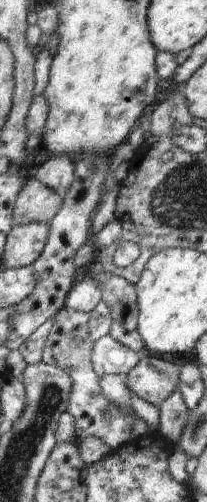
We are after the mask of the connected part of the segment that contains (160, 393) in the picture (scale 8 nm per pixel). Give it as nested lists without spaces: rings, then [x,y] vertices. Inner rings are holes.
[[[143,353],[137,366],[128,372],[127,388],[158,407],[177,390],[178,375],[179,366]]]

